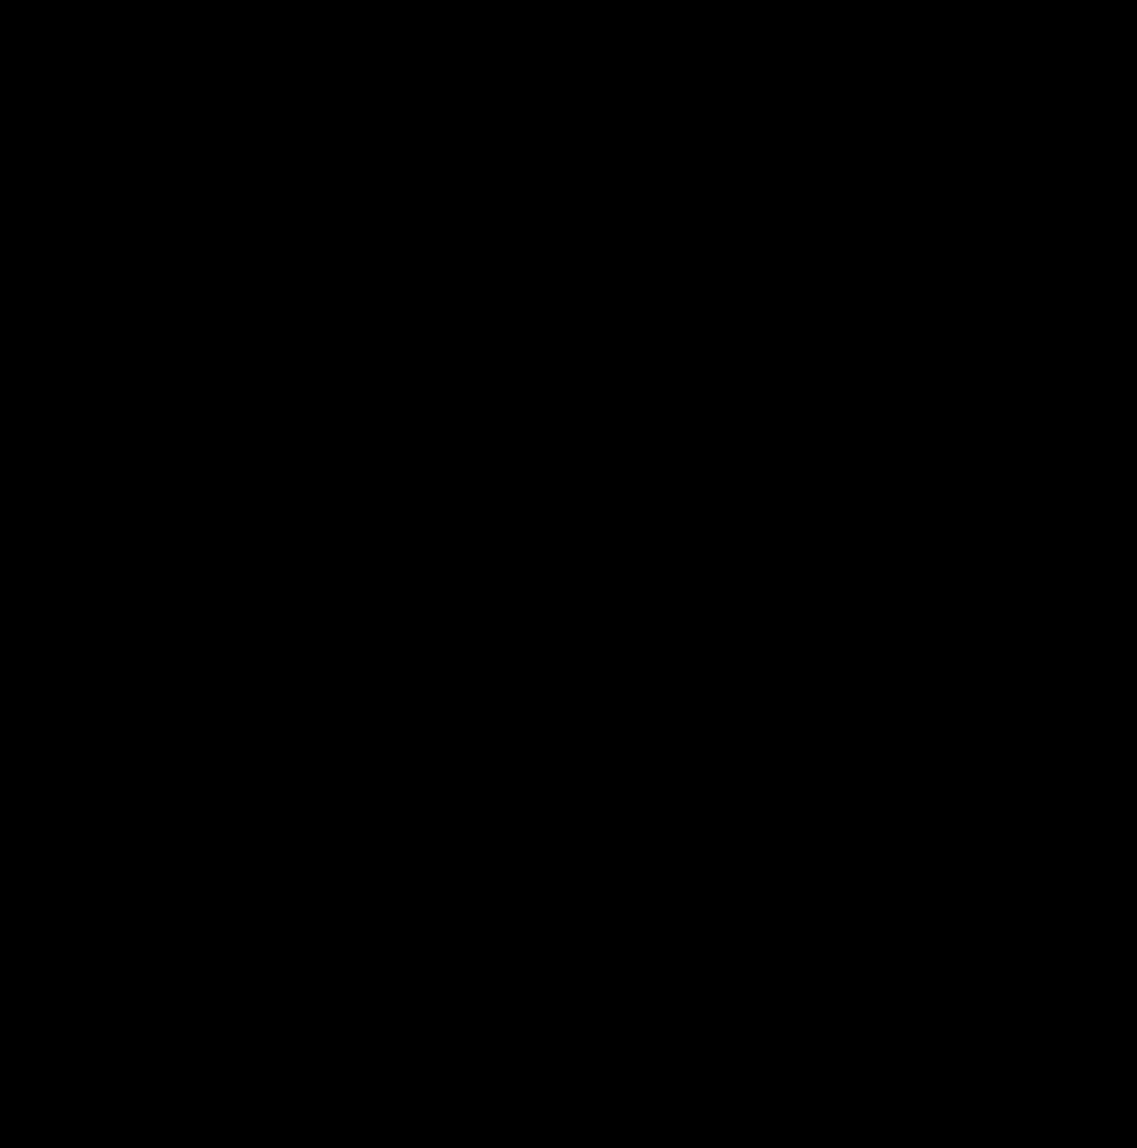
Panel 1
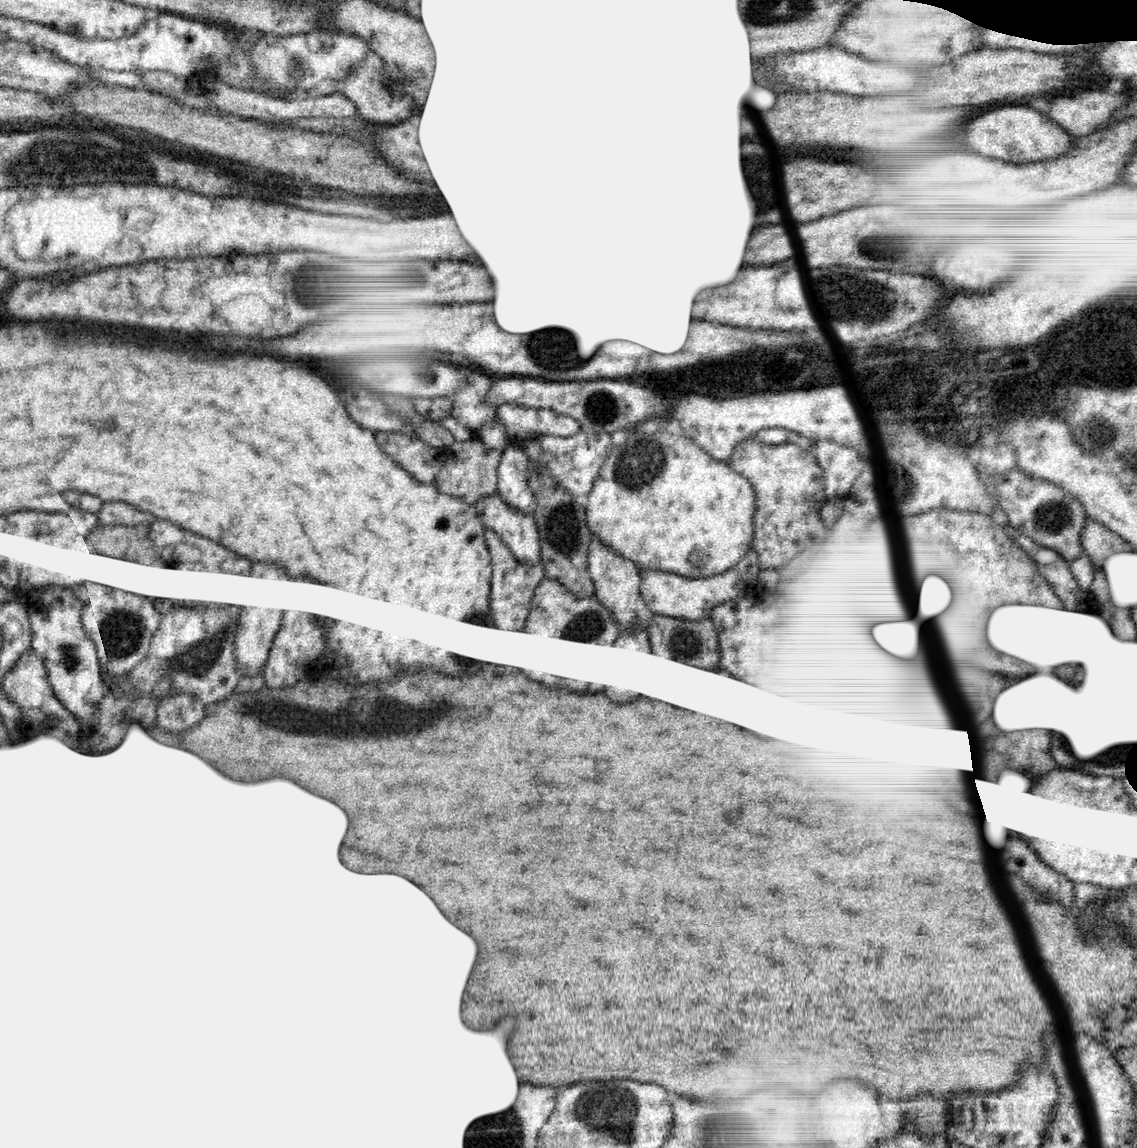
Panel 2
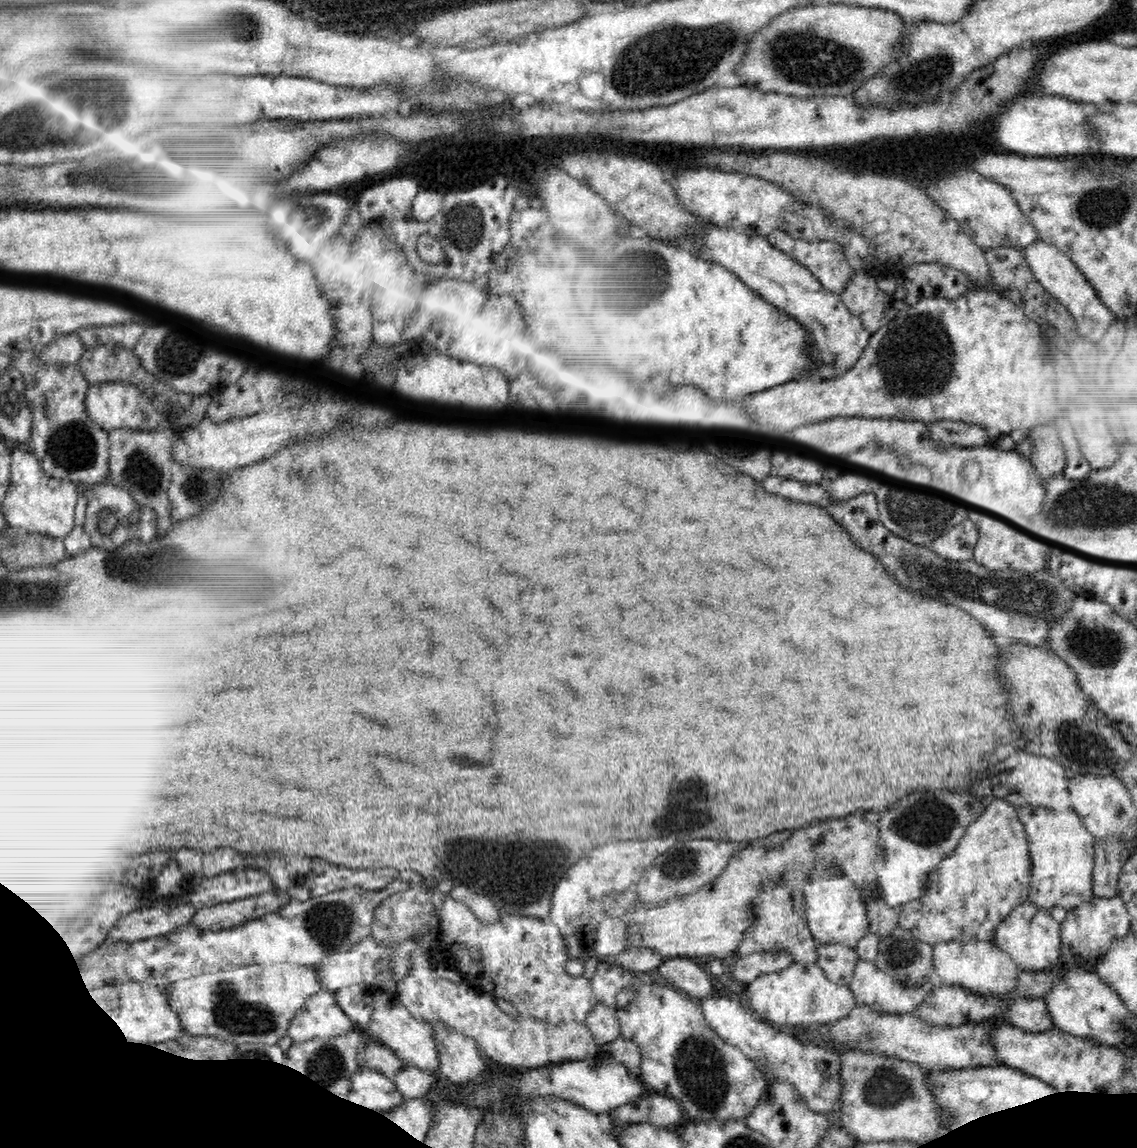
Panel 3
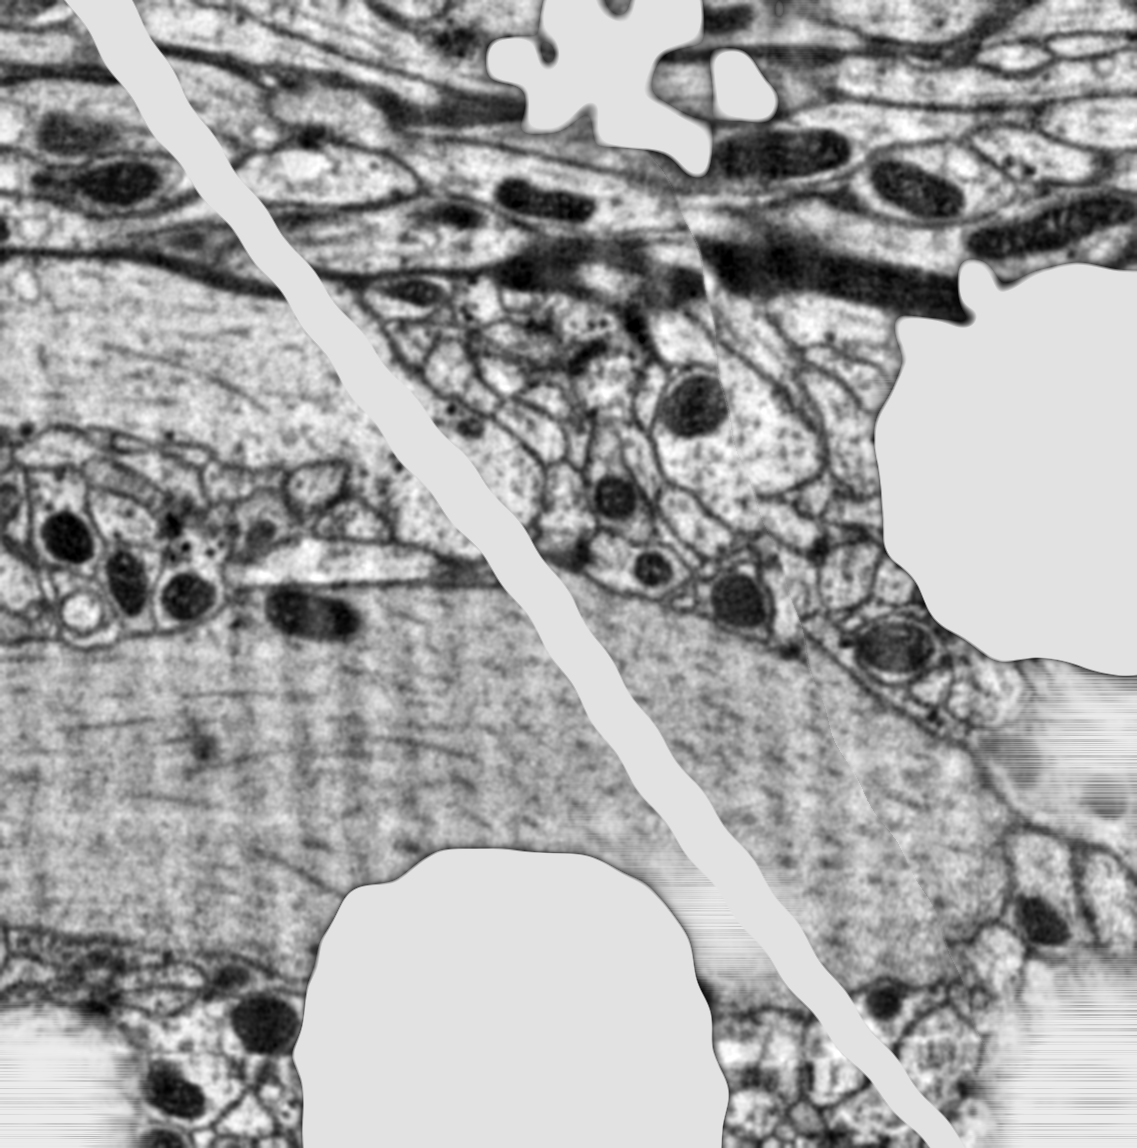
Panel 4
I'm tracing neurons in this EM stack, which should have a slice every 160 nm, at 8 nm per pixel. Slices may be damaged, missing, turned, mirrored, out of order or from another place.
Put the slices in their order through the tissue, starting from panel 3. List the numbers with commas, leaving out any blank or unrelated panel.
3, 4, 2

